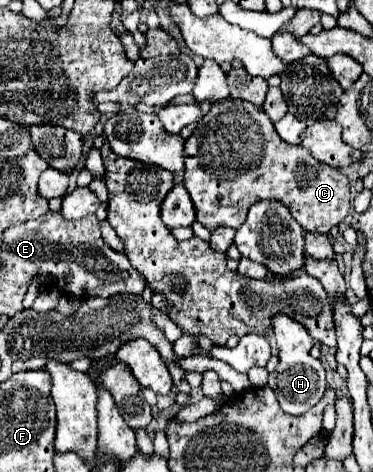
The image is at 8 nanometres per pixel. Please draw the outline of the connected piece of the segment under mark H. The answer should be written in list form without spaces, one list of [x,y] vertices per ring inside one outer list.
[[[275,315],[273,331],[275,331],[277,345],[279,345],[279,365],[273,373],[269,373],[269,387],[275,391],[277,401],[285,413],[301,415],[301,413],[309,411],[313,405],[317,405],[319,399],[323,397],[323,393],[327,389],[325,367],[321,365],[321,361],[317,361],[309,355],[315,341],[309,337],[309,333],[305,331],[305,327],[301,323],[289,319],[287,315]]]

